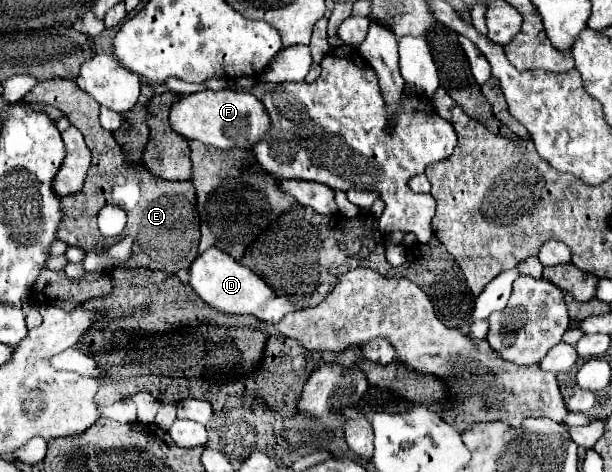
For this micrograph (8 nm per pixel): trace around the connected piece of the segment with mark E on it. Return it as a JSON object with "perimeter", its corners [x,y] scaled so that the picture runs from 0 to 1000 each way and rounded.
{"perimeter":[[[69,169],[69,174],[59,174],[59,182],[39,203],[39,212],[42,216],[72,216],[72,220],[98,229],[101,242],[121,267],[131,271],[131,280],[137,284],[137,297],[141,297],[141,305],[150,322],[150,352],[144,360],[134,407],[101,419],[105,466],[95,483],[95,504],[111,513],[114,521],[127,521],[141,534],[173,530],[176,521],[183,521],[183,508],[163,508],[163,487],[157,479],[157,458],[160,458],[167,436],[190,432],[190,436],[199,436],[209,453],[209,475],[203,483],[203,496],[219,504],[216,564],[268,572],[268,576],[278,576],[278,581],[291,581],[294,572],[307,572],[310,555],[324,542],[324,513],[327,513],[327,462],[324,462],[324,445],[320,445],[320,411],[317,411],[320,398],[317,398],[314,381],[275,386],[275,381],[255,377],[239,352],[232,352],[232,343],[209,343],[199,309],[193,309],[193,301],[186,301],[186,280],[176,280],[163,267],[163,254],[160,254],[163,225],[160,225],[160,216],[147,199],[141,199],[124,174],[114,174],[114,169]]]}

